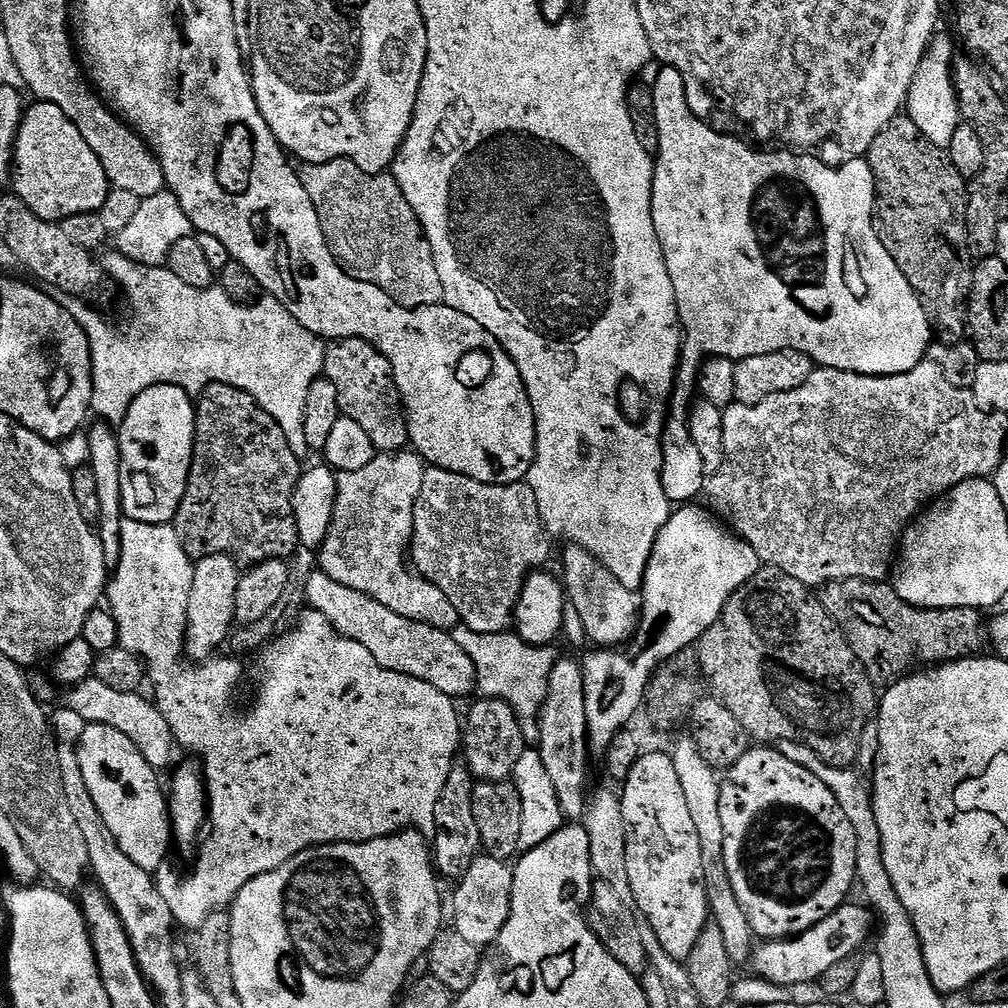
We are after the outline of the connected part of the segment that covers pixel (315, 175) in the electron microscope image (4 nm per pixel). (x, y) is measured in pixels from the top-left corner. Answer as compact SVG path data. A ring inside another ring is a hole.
M352 160L304 164L298 175L306 194L310 194L310 202L314 202L314 210L318 210L318 218L324 226L324 237L328 240L328 249L333 256L346 261L347 271L362 274L363 280L370 282L370 286L386 290L393 302L403 308L434 306L443 301L444 287L438 278L438 266L434 266L430 242L426 238L418 214L414 214L414 206L406 202L406 194L402 194L395 176L375 176L359 168Z

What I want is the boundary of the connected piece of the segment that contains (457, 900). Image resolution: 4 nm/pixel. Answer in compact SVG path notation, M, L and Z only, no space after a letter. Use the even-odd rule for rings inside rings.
M481 854L455 885L452 908L450 904L450 920L456 923L453 924L454 930L462 934L466 942L474 942L478 946L491 946L496 943L498 934L502 934L502 926L506 926L506 918L510 918L512 874L513 869L505 861Z

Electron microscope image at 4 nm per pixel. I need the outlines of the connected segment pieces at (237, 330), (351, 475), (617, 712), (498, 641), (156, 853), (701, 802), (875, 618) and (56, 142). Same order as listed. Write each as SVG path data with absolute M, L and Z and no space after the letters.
M132 270L136 272L120 272L116 276L118 283L124 287L124 296L128 299L128 304L132 307L132 325L129 328L115 328L114 325L108 324L108 320L100 312L94 309L80 298L68 298L63 301L66 311L69 311L77 320L79 326L88 335L89 346L92 351L92 406L91 411L96 412L101 421L107 422L113 426L123 424L126 414L130 410L130 406L134 402L134 398L138 398L138 394L142 394L142 390L150 390L150 386L155 384L177 384L179 388L185 388L189 394L199 394L205 392L211 384L229 384L243 392L249 392L257 402L262 406L262 410L266 410L266 414L270 414L274 418L274 422L278 422L282 426L282 434L286 434L290 450L295 456L304 458L309 455L310 449L306 442L306 426L304 425L304 411L306 410L306 396L310 394L310 386L323 373L324 370L324 354L326 351L325 343L319 336L313 334L312 331L306 330L304 326L277 299L270 295L261 297L259 303L254 305L236 304L226 293L218 286L210 288L195 288L194 286L186 286L186 282L181 282L173 272L167 270Z
M405 450L378 454L370 466L362 466L362 470L339 473L336 477L334 518L324 545L318 549L318 568L334 578L334 582L342 582L342 586L350 586L350 590L358 590L358 594L366 594L374 598L374 602L382 602L382 606L394 610L394 614L402 614L402 618L429 624L443 632L452 632L460 624L460 615L458 610L454 610L454 602L450 602L450 598L446 598L446 594L434 586L434 582L424 579L410 563L414 506L418 502L418 494L422 494L425 467L424 460L415 450Z
M680 506L672 513L672 517L666 522L666 526L662 526L662 530L658 534L658 538L654 542L654 550L650 554L650 562L646 566L646 574L644 575L644 586L642 589L642 599L640 600L640 614L636 625L636 635L632 637L627 647L619 648L600 648L592 650L588 657L583 657L582 667L584 670L584 689L586 690L586 730L588 731L588 750L593 757L600 758L610 750L610 742L614 742L614 738L626 726L626 722L630 722L630 718L634 718L634 714L641 711L646 704L646 693L648 683L652 680L652 674L660 665L665 664L674 654L678 654L682 650L693 647L699 641L700 636L706 630L710 630L710 626L714 626L714 622L720 620L720 615L724 612L726 602L731 596L738 591L742 585L750 578L754 578L754 574L762 566L758 554L752 549L741 536L737 536L735 532L729 530L707 507L692 508L696 506Z
M460 626L455 629L454 635L458 646L462 646L462 650L470 654L470 662L474 662L476 692L489 700L506 701L522 726L525 741L539 741L540 708L544 705L550 674L558 659L558 653L555 652L557 649L528 644L512 630L498 634L478 634Z
M101 724L87 725L76 748L82 762L82 775L86 777L86 787L94 797L94 806L106 822L106 830L114 834L114 842L122 849L122 854L130 858L142 870L156 874L164 864L168 851L174 848L172 817L168 815L168 796L160 789L157 769L146 762L146 758L114 726Z
M684 734L684 737L670 748L670 755L674 762L674 770L678 770L678 778L682 781L682 791L686 798L686 807L690 809L690 815L694 821L694 826L698 829L698 842L702 845L702 878L706 878L706 894L708 895L708 911L711 923L722 930L722 939L726 941L726 951L732 955L733 961L747 961L754 951L754 933L750 922L746 922L746 913L742 911L742 906L738 903L738 897L734 894L734 886L730 886L730 874L726 871L726 840L722 838L722 817L718 811L718 798L720 797L721 777L717 769L711 768L698 754L698 746L692 741L691 735Z
M831 580L819 589L818 595L820 605L843 630L854 654L877 686L887 686L921 666L966 660L986 644L986 620L977 609L915 608L898 598L888 582Z
M36 102L25 111L16 135L16 150L12 154L11 191L38 218L59 222L74 214L99 212L106 202L110 185L98 154L90 150L78 126L58 110L58 106Z

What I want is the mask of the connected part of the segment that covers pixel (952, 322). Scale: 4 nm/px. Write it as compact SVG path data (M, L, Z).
M906 114L895 116L886 130L874 138L874 146L870 146L866 159L876 183L876 209L872 221L878 242L886 246L898 270L902 270L906 282L910 282L918 294L935 339L947 346L961 343L968 331L968 296L972 293L974 267L974 259L968 253L970 229L968 184L965 176L952 164L947 151L934 146L934 142L930 142L930 138L926 138Z

